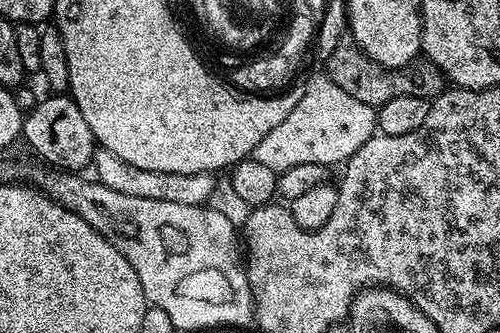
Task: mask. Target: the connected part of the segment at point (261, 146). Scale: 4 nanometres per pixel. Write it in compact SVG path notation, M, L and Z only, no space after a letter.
M319 72L315 76L311 78L307 78L304 81L303 84L303 96L300 97L300 100L298 104L295 104L295 108L291 110L287 114L287 119L283 120L282 124L279 124L278 127L273 128L271 132L267 134L259 142L259 144L256 145L256 148L254 148L252 157L257 159L259 161L259 164L266 165L267 168L271 168L272 171L275 171L277 173L281 173L283 171L286 171L289 167L294 167L295 164L319 164L320 166L331 166L331 164L343 164L348 161L348 158L352 156L355 152L359 150L369 140L373 137L373 135L376 133L376 109L372 106L369 106L367 104L360 103L359 100L356 100L352 98L352 96L348 95L347 92L343 91L343 88L339 88L337 84L333 80L329 78L329 76L326 73Z

